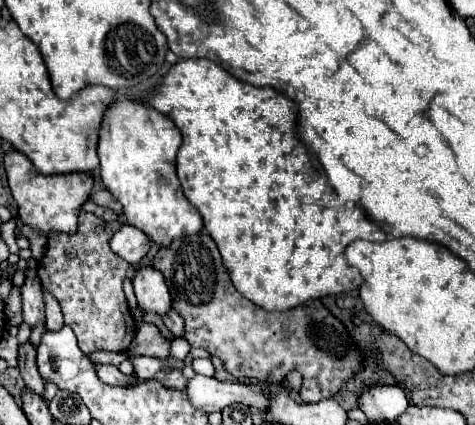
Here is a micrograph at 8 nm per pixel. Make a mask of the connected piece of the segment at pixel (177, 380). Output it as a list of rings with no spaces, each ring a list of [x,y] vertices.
[[[172,369],[166,377],[164,377],[164,387],[170,387],[170,389],[186,389],[188,385],[188,379],[182,375],[182,369]]]

